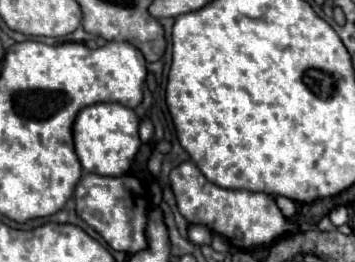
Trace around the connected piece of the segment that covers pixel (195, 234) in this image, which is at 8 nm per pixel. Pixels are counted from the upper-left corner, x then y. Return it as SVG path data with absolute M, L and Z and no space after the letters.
M189 226L189 238L197 246L209 246L211 244L211 232L205 226Z

